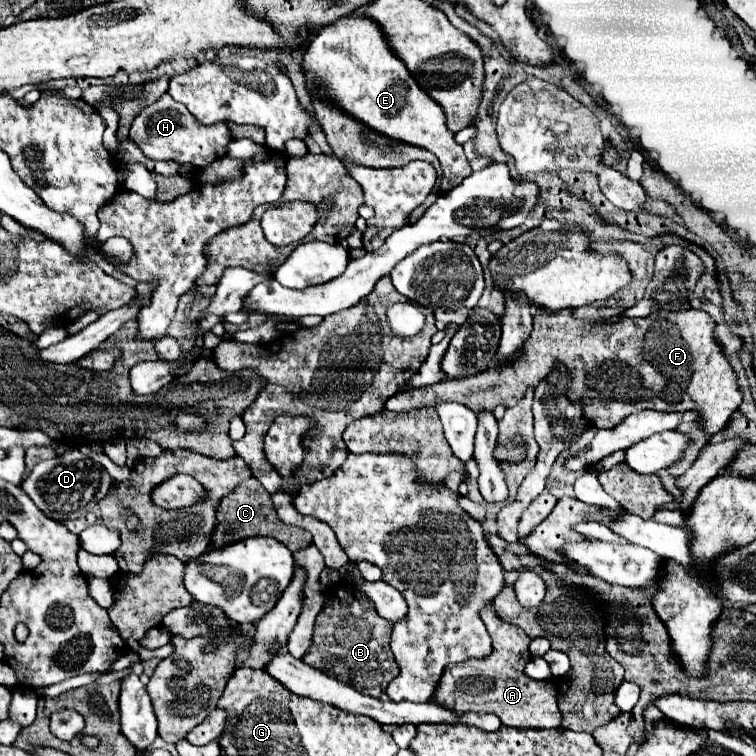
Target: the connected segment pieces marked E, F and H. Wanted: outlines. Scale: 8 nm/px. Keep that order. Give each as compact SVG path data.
M356 10L350 16L342 16L336 22L322 26L308 44L302 68L306 72L306 88L314 96L318 94L340 104L340 108L358 116L358 120L380 134L434 152L442 164L444 192L460 186L462 180L472 174L464 148L448 130L444 108L420 88L414 74L392 50L382 26L370 16L364 16L364 12Z
M536 306L534 314L534 326L524 340L522 350L514 356L514 360L508 360L506 364L494 364L492 368L486 368L484 372L478 372L474 376L466 376L460 380L446 380L434 386L424 386L424 388L414 388L414 390L402 390L396 392L386 402L386 410L394 412L404 412L408 408L420 408L422 404L436 406L438 402L460 402L468 406L470 410L494 410L498 404L510 408L512 404L520 402L526 394L528 388L536 388L542 380L550 376L550 372L556 370L558 364L564 364L566 370L570 372L572 380L568 384L568 398L576 404L582 406L584 416L598 429L614 428L620 424L628 414L640 412L640 410L662 410L662 412L684 412L690 408L696 408L700 412L700 420L704 424L706 434L716 434L720 432L732 412L740 406L742 402L742 392L736 380L736 372L732 364L728 362L722 344L714 336L716 322L714 318L704 312L704 310L654 310L646 318L618 318L616 322L610 320L596 320L596 322L586 322L580 320L572 314L570 308L562 310L550 310L544 306Z
M164 94L154 104L146 106L132 122L130 128L132 140L140 146L140 150L152 160L180 160L182 164L192 164L196 168L204 168L214 160L226 154L226 146L232 140L230 130L224 122L216 122L212 126L200 124L184 104L176 102L170 94Z

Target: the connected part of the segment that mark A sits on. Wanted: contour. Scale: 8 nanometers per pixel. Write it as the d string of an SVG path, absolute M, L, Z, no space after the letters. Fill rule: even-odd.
M488 604L482 616L494 644L494 652L482 660L466 660L464 664L448 666L440 680L440 696L436 702L454 712L492 712L500 716L502 724L514 728L558 728L558 686L556 682L538 682L524 674L524 666L532 658L528 644L530 638L522 628L498 620L494 606Z

